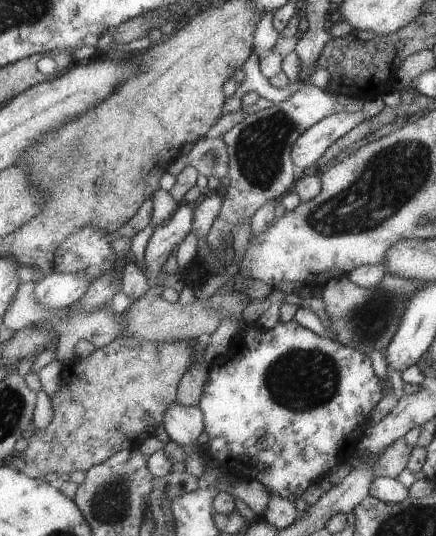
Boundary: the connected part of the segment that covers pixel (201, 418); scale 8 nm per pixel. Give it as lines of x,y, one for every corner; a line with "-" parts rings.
175,402
167,414
165,414
164,428
168,433
171,441
182,446
197,446
199,436
205,431
205,415
203,410
197,406
183,406
179,402

